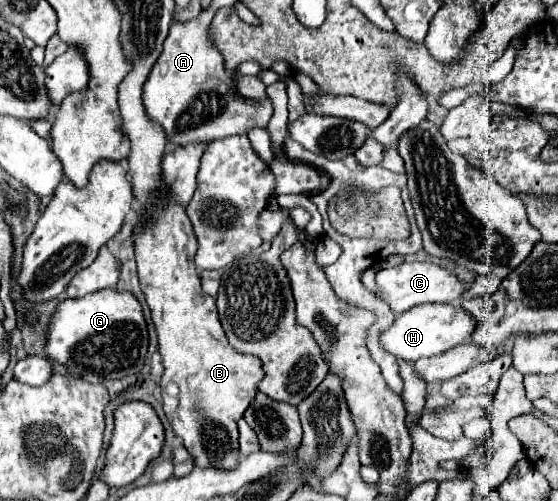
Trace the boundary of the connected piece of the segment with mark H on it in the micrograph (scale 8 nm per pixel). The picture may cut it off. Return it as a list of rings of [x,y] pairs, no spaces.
[[[420,304],[416,308],[410,308],[408,312],[402,312],[392,322],[392,326],[380,334],[380,344],[392,356],[402,358],[406,362],[416,362],[420,358],[436,356],[440,352],[446,352],[446,350],[470,340],[472,330],[474,330],[474,320],[460,306]]]

